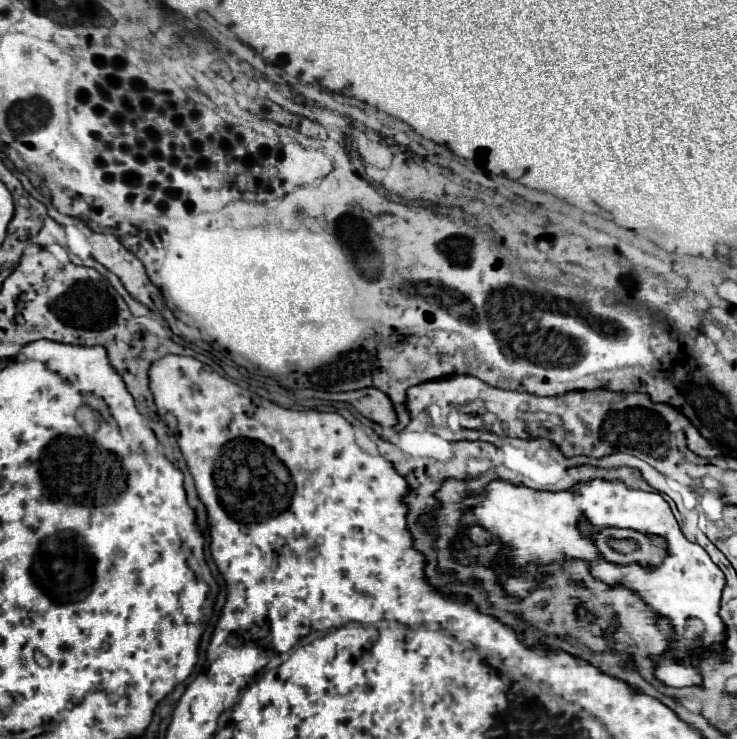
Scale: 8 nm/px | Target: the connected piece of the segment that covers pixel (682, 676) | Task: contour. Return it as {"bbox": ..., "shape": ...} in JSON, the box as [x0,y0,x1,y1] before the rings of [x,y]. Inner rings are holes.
{"bbox":[655,654,701,688],"shape":[[[665,654],[665,656],[663,656],[661,664],[659,664],[657,670],[655,670],[655,676],[657,676],[661,682],[665,682],[667,686],[675,686],[675,688],[691,686],[691,684],[701,684],[701,676],[699,676],[697,668],[677,664],[671,654]]]}

